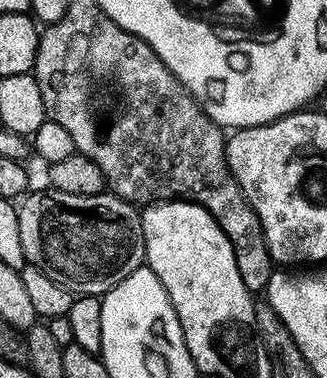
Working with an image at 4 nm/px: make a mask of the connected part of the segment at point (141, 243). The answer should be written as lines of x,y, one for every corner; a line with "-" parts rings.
52,188
46,194
29,192
20,199
17,206
19,237
23,244
26,263
39,272
47,272
55,284
63,284
75,296
96,294
104,296
119,280
131,276
145,262
145,241
141,227
141,215
132,202
125,202
112,192
95,196
67,196

